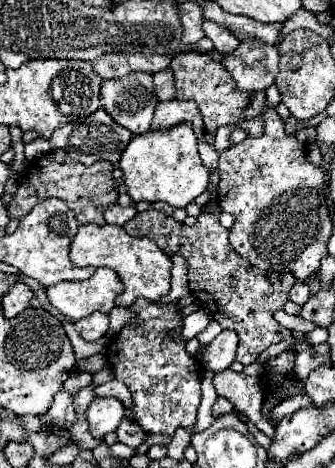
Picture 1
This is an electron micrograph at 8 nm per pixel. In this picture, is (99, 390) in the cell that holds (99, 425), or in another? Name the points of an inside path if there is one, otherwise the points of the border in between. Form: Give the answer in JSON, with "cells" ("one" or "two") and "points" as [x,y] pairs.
{"cells":"two","points":[[95,397],[117,397],[125,405],[125,408]]}

